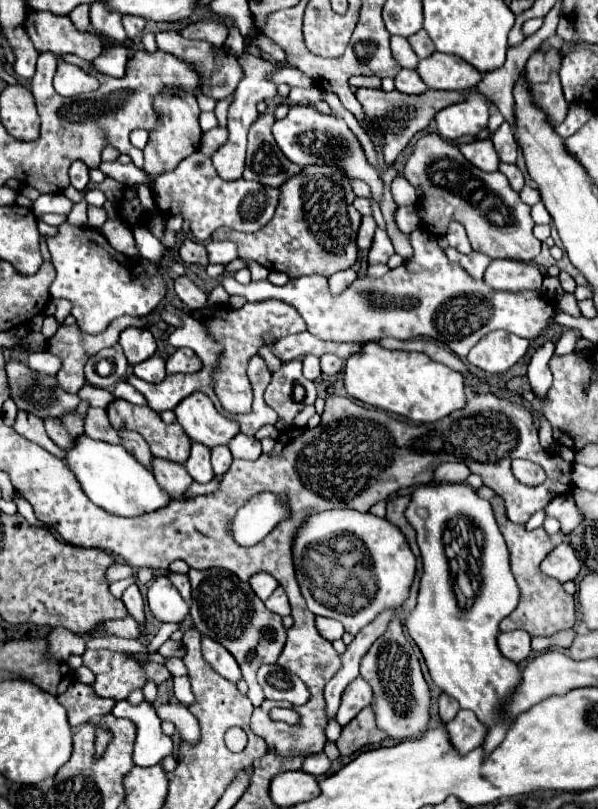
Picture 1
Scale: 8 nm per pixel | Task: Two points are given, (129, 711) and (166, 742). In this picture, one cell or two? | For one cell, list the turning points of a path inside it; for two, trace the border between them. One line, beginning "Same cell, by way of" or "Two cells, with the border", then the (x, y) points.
Same cell, by way of (162, 744)

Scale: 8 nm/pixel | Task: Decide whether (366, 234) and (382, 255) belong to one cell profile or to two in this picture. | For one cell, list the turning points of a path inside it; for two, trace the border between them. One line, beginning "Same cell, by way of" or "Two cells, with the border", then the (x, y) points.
Two cells, with the border (366, 254), (370, 250), (370, 247), (372, 246), (376, 231), (379, 229)

